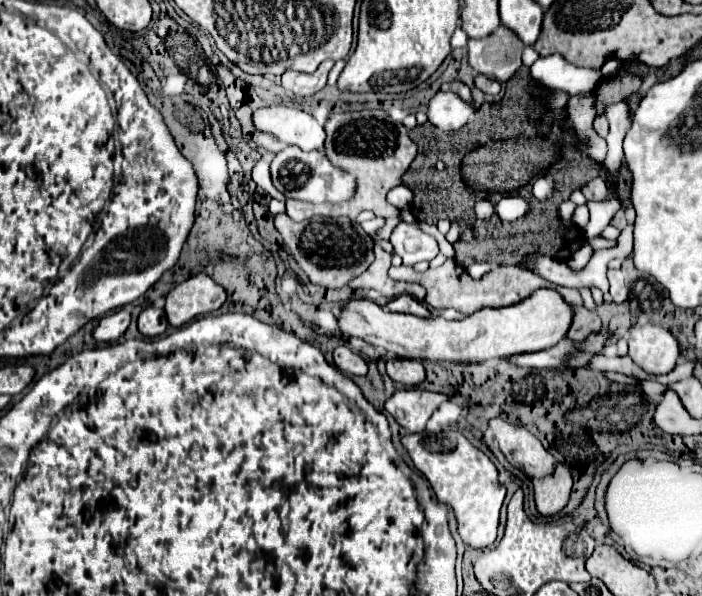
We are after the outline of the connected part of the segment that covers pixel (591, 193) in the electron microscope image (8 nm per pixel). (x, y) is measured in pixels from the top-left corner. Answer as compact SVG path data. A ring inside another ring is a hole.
M598 176L585 185L585 197L587 201L604 200L607 197L608 188L605 180Z

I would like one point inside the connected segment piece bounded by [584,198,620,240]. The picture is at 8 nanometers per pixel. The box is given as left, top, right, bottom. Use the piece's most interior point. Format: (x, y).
(600, 212)

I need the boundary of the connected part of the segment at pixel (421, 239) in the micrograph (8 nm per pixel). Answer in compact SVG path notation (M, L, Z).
M398 224L394 228L392 246L406 266L414 266L420 260L430 262L438 254L438 242L412 224Z

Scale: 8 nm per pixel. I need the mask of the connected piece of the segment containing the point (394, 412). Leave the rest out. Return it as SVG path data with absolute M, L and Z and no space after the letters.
M398 390L386 400L386 412L408 432L422 432L432 412L446 402L446 394L426 390Z

